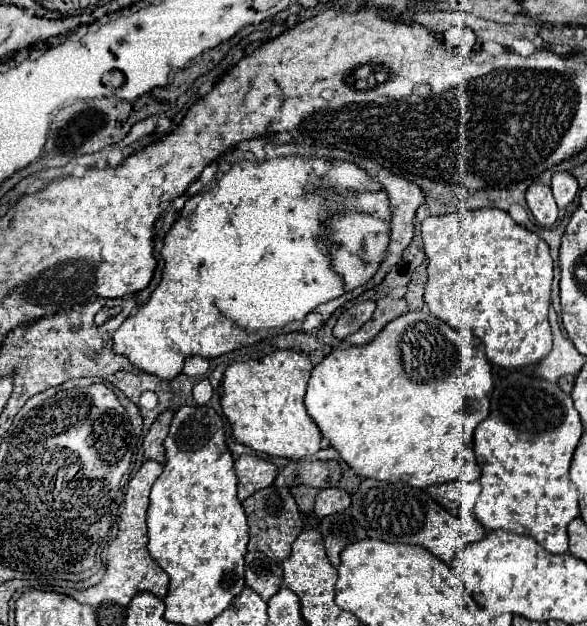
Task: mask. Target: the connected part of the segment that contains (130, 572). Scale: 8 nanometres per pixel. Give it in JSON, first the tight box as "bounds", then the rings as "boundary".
{"bounds":[67,461,169,607],"boundary":[[[145,461],[141,465],[141,469],[129,481],[129,487],[127,487],[125,509],[123,509],[121,521],[119,521],[119,533],[117,533],[117,539],[109,545],[109,551],[107,551],[107,573],[105,573],[105,577],[97,585],[83,589],[83,591],[67,589],[67,595],[77,599],[79,603],[85,603],[85,605],[91,605],[91,607],[99,607],[101,603],[117,603],[117,605],[127,607],[129,601],[133,599],[133,595],[137,595],[144,590],[149,591],[149,583],[151,583],[151,593],[157,595],[159,599],[165,599],[169,575],[159,567],[159,563],[147,551],[147,525],[145,525],[145,513],[147,513],[147,507],[149,507],[149,491],[153,487],[153,483],[157,481],[157,477],[161,475],[161,471],[163,471],[163,467],[157,461]]]}

